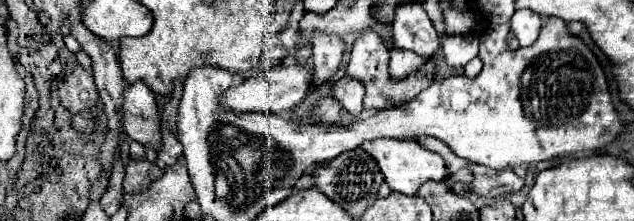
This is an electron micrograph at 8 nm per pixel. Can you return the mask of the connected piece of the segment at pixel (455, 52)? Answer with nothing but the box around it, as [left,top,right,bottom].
[441,36,479,68]

